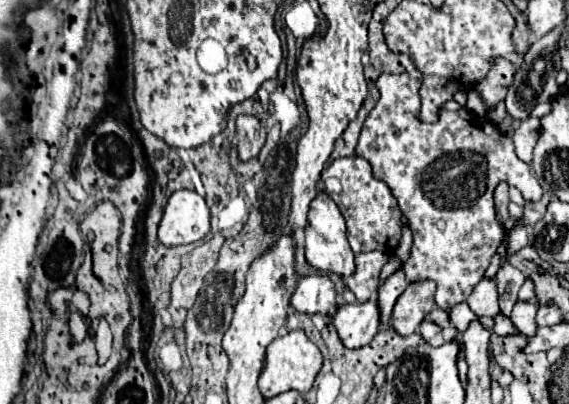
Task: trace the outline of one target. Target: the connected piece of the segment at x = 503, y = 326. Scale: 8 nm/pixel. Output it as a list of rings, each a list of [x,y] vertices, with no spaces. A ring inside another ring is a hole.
[[[497,313],[497,315],[493,317],[493,321],[495,321],[495,325],[493,325],[493,333],[495,333],[495,335],[499,335],[499,337],[519,335],[519,331],[517,331],[517,327],[513,325],[511,317],[505,317],[503,313]]]

